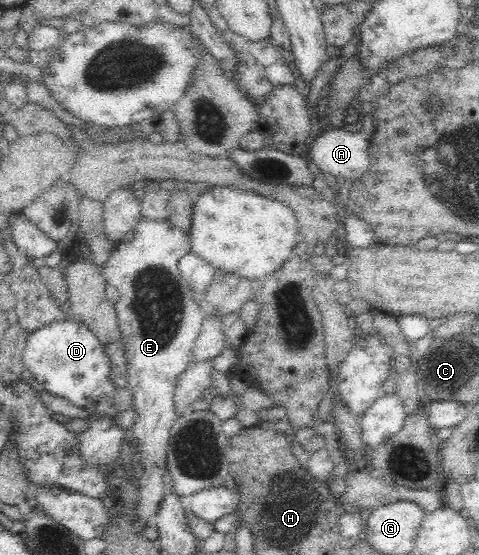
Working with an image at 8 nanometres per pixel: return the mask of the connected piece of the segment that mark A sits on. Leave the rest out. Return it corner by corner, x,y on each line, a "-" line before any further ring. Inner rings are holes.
372,112
365,114
362,120
362,128
359,132
349,132
342,129
323,129
315,131
314,138
310,141
306,156
312,159
324,174
333,175
343,183
345,179
353,183
368,175
370,171
370,155
368,147
371,144
372,131

